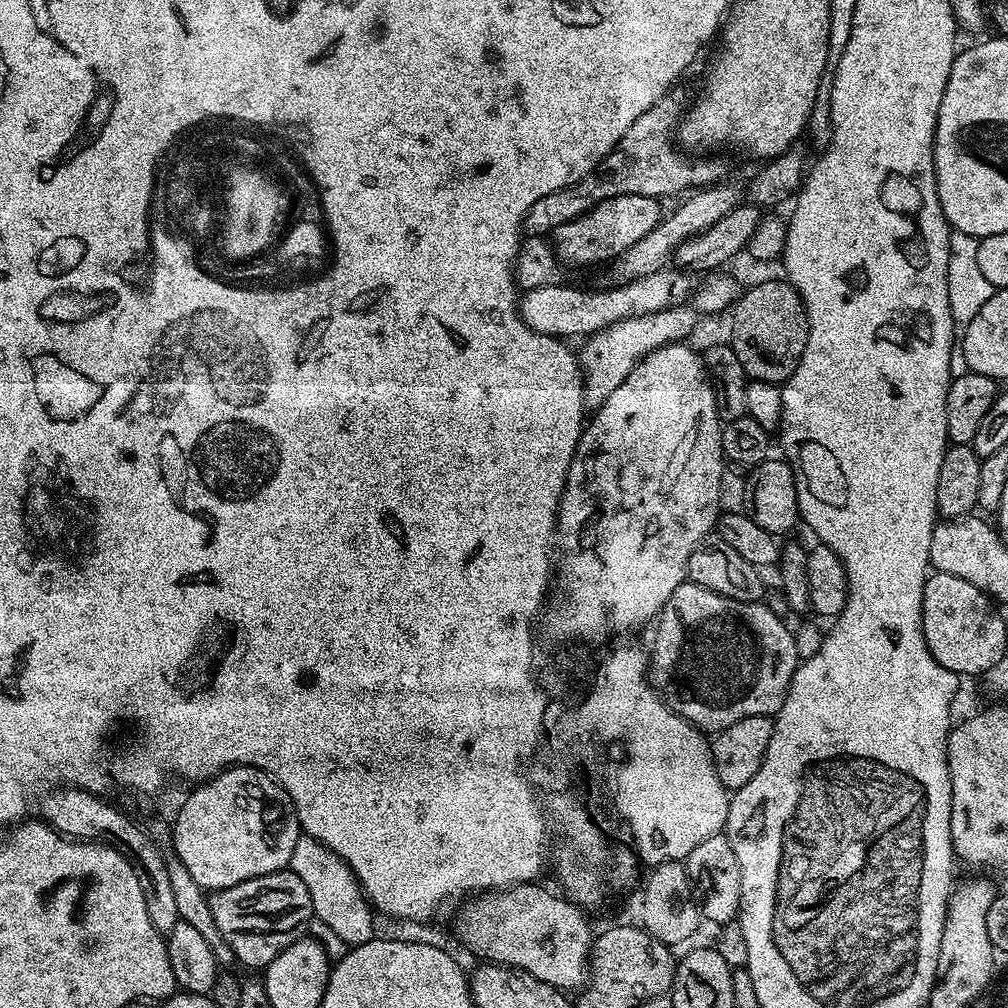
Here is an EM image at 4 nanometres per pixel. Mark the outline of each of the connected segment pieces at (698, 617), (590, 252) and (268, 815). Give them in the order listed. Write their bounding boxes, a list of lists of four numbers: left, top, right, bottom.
[[650,582,798,734],[556,194,661,265],[170,766,302,893]]

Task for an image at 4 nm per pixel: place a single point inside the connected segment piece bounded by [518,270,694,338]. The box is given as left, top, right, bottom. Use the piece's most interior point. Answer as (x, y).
(558, 310)

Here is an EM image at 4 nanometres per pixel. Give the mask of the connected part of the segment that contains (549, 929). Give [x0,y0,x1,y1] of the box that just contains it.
[456,883,594,990]

